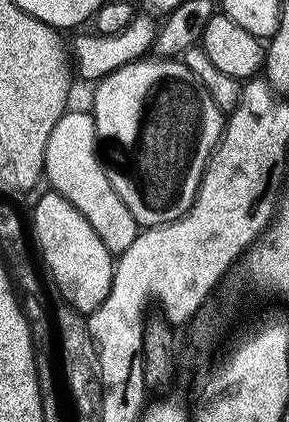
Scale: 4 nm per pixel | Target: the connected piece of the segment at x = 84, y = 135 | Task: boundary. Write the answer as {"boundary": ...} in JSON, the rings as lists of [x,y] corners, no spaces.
{"boundary":[[[65,110],[46,140],[42,169],[52,185],[49,187],[70,200],[70,204],[74,204],[74,208],[78,208],[78,212],[86,216],[90,228],[98,232],[102,244],[106,244],[106,248],[114,256],[126,252],[126,248],[134,244],[138,227],[134,216],[130,216],[130,208],[122,204],[106,176],[101,155],[98,153],[96,125],[91,113]]]}

